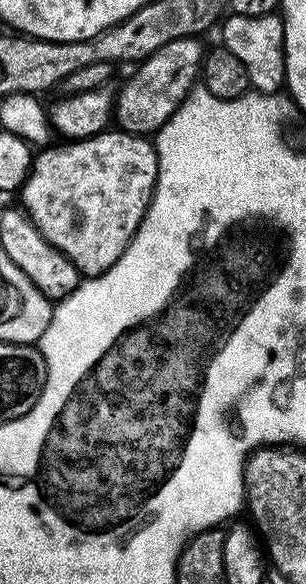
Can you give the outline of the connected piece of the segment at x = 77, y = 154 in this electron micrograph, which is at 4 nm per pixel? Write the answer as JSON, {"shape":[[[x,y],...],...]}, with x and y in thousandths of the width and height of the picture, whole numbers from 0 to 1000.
{"shape":[[[346,223],[324,228],[320,233],[288,233],[278,240],[245,240],[199,247],[193,253],[160,250],[111,265],[108,288],[82,308],[82,317],[62,324],[62,337],[69,336],[62,349],[75,361],[108,375],[111,387],[131,394],[141,408],[154,408],[154,414],[167,414],[167,421],[193,426],[265,464],[268,474],[333,473],[353,459],[376,455],[382,443],[415,428],[428,408],[448,399],[467,380],[487,349],[500,344],[500,327],[513,324],[513,248],[497,238],[392,223]]]}

